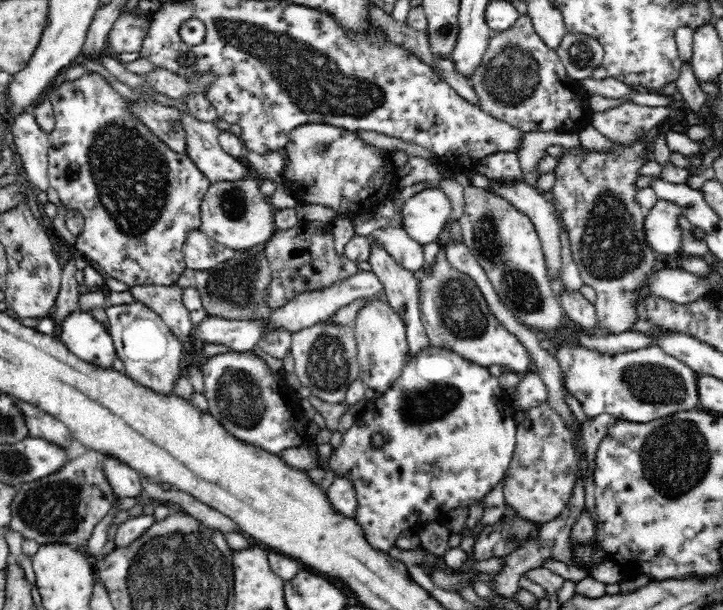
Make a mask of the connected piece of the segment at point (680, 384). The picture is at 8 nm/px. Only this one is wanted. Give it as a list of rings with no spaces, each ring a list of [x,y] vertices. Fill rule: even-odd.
[[[566,341],[556,349],[556,360],[564,374],[566,389],[577,398],[588,417],[606,412],[620,421],[645,423],[700,408],[699,375],[656,345],[612,356]]]

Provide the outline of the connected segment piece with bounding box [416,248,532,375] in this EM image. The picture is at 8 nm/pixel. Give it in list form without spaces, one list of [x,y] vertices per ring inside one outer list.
[[[446,248],[440,249],[432,268],[432,274],[428,277],[425,277],[423,268],[416,273],[419,279],[420,316],[430,344],[450,349],[482,367],[497,365],[504,371],[522,375],[528,373],[529,364],[532,364],[530,353],[518,337],[492,315],[476,282],[448,263]]]

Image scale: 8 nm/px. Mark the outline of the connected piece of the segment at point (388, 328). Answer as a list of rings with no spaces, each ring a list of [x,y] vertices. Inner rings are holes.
[[[371,298],[362,310],[358,310],[358,317],[352,325],[357,342],[359,379],[372,389],[375,396],[380,396],[392,388],[406,364],[404,357],[409,350],[404,321],[386,300]]]

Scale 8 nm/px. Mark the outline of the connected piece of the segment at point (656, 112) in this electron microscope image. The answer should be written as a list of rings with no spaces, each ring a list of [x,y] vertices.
[[[625,102],[620,106],[592,114],[592,126],[613,142],[632,146],[657,130],[660,122],[677,117],[680,112],[669,106],[642,106]]]

